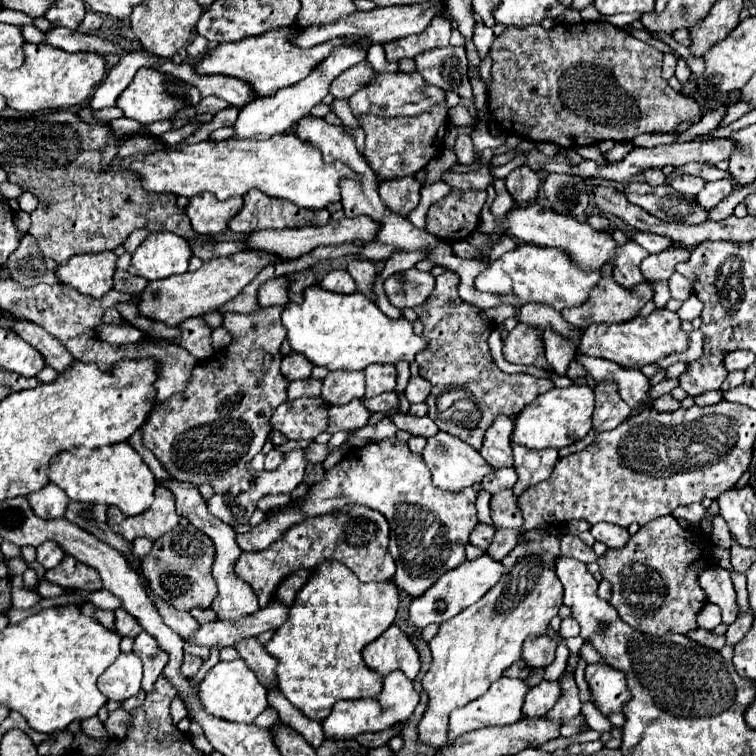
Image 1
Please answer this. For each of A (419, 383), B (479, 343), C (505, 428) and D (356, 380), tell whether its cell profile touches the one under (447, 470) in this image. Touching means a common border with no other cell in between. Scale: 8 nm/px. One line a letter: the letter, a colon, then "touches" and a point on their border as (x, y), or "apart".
A: apart
B: touches (460, 439)
C: touches (486, 460)
D: apart

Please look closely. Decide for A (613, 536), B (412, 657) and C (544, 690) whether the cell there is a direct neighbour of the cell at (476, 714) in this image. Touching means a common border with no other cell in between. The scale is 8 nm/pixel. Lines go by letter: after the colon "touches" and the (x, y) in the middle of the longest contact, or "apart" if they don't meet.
A: apart
B: apart
C: touches (523, 703)

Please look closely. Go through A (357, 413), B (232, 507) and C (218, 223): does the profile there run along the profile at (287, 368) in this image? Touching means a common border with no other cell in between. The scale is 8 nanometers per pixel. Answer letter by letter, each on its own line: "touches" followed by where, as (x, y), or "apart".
A: apart
B: touches (280, 371)
C: apart

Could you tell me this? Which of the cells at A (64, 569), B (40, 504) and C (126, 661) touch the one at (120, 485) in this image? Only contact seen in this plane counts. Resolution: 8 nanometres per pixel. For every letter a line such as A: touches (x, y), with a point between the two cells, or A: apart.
A: apart
B: touches (61, 489)
C: apart

